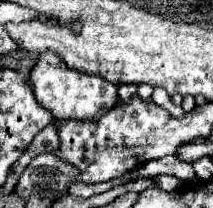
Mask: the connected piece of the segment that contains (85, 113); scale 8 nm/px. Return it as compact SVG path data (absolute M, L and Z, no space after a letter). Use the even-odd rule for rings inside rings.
M43 52L39 54L35 66L31 68L29 82L33 86L35 100L47 108L55 118L61 120L97 120L101 118L107 110L111 110L119 96L117 96L117 86L107 82L101 76L91 76L83 74L79 70L71 70L55 52Z

